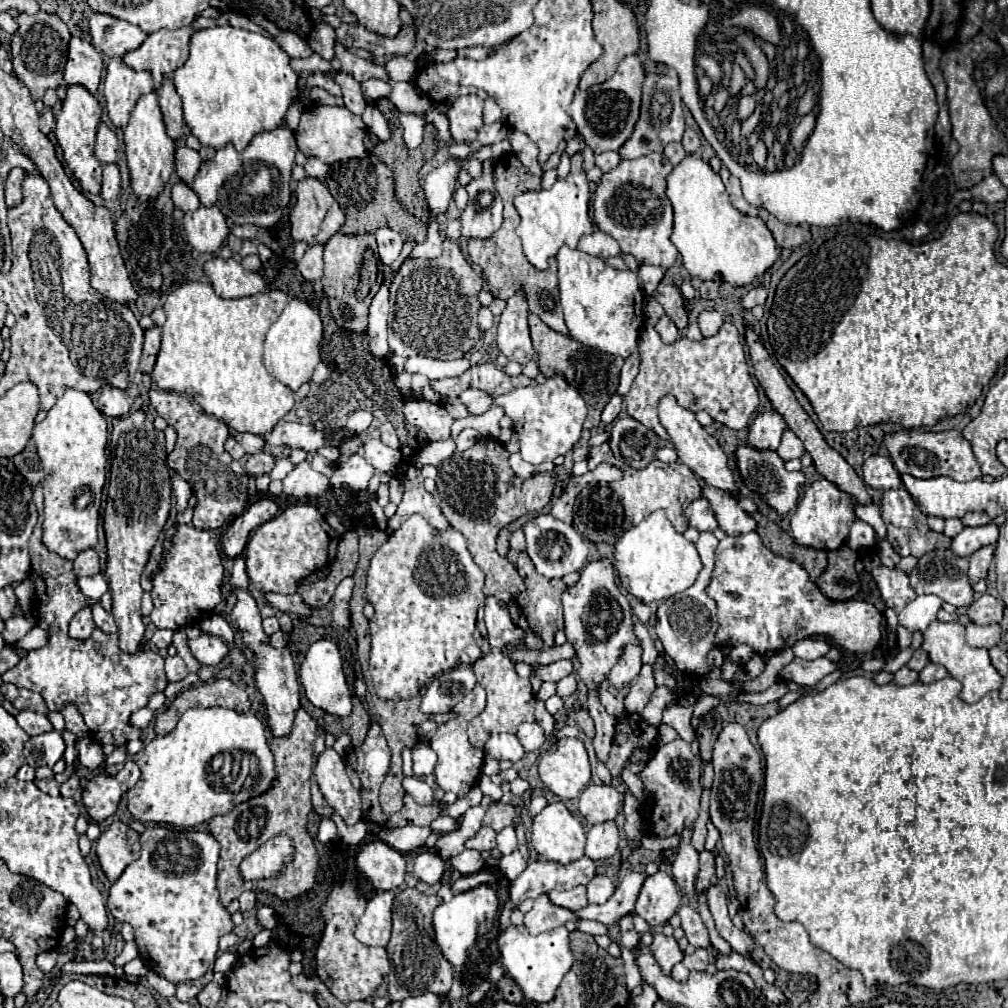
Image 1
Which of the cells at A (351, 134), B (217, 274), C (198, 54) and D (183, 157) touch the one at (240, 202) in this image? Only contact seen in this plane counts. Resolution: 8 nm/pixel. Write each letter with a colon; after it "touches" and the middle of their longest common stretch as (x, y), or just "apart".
A: touches (295, 141)
B: apart
C: touches (250, 140)
D: touches (197, 173)

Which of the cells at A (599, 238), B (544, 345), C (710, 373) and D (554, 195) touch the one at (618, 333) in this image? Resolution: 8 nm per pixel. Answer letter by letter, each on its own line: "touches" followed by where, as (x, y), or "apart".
A: touches (590, 254)
B: touches (595, 348)
C: touches (639, 337)
D: touches (562, 246)

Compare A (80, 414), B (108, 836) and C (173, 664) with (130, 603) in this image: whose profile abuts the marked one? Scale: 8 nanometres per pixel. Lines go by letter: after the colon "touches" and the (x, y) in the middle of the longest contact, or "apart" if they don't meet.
A: touches (109, 457)
B: apart
C: apart

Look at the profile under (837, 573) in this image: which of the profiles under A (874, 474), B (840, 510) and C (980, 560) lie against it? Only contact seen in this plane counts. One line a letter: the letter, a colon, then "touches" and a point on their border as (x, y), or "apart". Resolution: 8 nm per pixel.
A: apart
B: touches (836, 548)
C: apart

